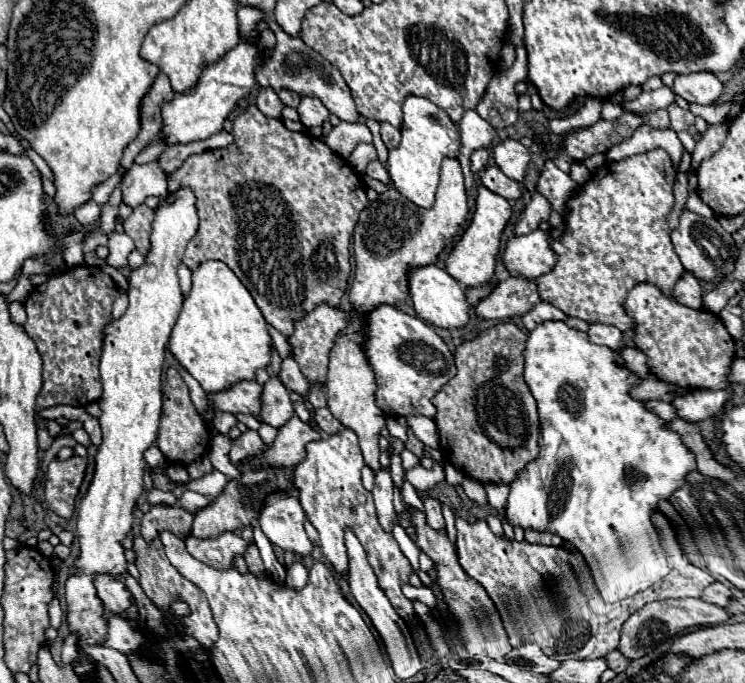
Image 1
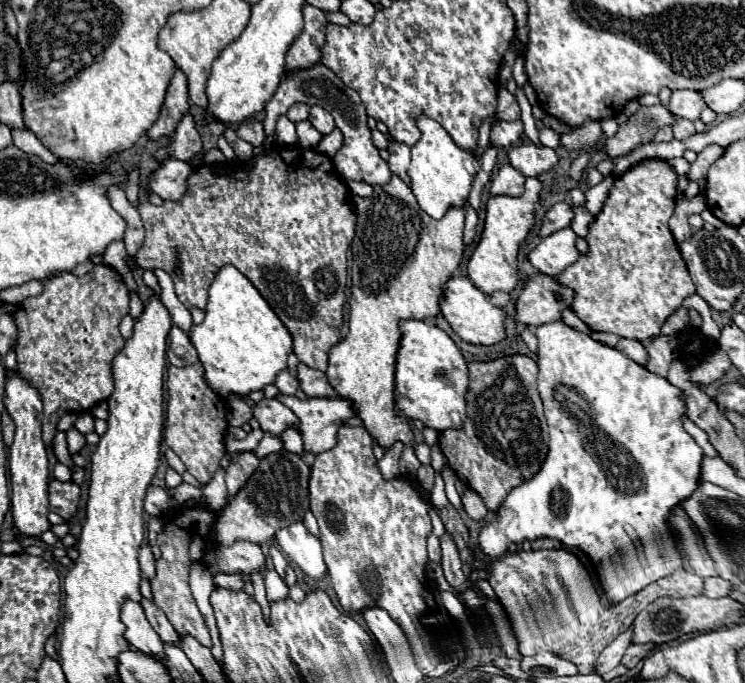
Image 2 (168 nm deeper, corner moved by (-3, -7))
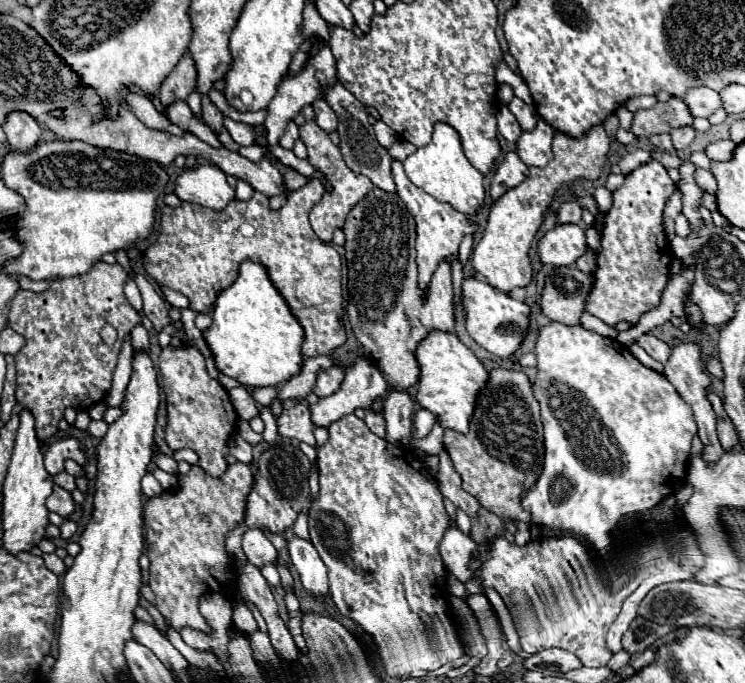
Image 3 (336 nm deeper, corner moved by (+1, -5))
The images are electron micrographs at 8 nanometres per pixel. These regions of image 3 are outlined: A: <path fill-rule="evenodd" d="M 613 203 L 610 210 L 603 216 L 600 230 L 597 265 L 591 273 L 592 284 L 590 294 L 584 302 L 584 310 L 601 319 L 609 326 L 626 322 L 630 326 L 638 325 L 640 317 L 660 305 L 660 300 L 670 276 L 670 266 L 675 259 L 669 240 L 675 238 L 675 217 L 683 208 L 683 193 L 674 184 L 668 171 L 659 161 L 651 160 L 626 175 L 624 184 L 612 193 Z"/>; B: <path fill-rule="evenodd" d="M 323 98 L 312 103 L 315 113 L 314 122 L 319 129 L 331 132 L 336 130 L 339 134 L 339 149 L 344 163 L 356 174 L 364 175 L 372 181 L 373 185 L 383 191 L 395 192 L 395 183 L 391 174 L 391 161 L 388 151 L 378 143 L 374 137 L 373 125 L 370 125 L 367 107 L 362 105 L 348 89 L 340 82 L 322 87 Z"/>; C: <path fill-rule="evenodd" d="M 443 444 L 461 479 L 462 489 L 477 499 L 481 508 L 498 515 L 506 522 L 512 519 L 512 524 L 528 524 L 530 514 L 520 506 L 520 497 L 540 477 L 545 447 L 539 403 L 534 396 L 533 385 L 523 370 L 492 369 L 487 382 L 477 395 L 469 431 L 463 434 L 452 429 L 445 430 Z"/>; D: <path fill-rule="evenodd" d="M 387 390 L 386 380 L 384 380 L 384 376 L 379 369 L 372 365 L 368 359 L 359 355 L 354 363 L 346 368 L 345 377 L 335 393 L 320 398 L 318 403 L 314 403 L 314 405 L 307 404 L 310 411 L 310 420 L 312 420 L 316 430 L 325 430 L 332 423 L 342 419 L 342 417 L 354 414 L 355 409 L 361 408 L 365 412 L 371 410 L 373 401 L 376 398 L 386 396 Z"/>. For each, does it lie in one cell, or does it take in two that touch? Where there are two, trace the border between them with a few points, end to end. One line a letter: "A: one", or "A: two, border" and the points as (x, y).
A: two, border (677, 188), (667, 198), (662, 212), (662, 224), (668, 240)
B: two, border (322, 98), (337, 118), (336, 129)
C: one
D: one

